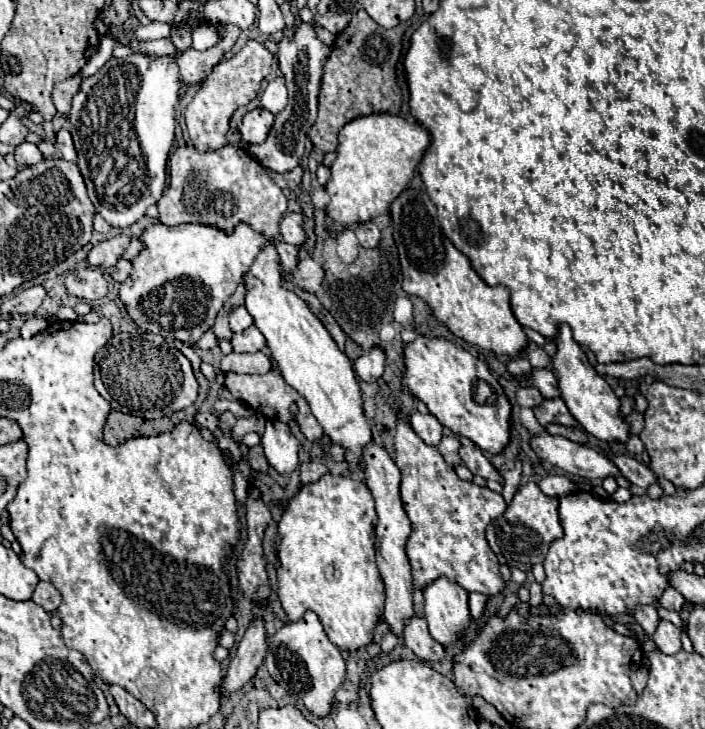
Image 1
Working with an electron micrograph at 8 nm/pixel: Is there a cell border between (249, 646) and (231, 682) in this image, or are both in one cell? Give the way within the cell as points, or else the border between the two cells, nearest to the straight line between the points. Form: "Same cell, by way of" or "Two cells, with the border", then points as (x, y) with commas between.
Same cell, by way of (237, 680)

